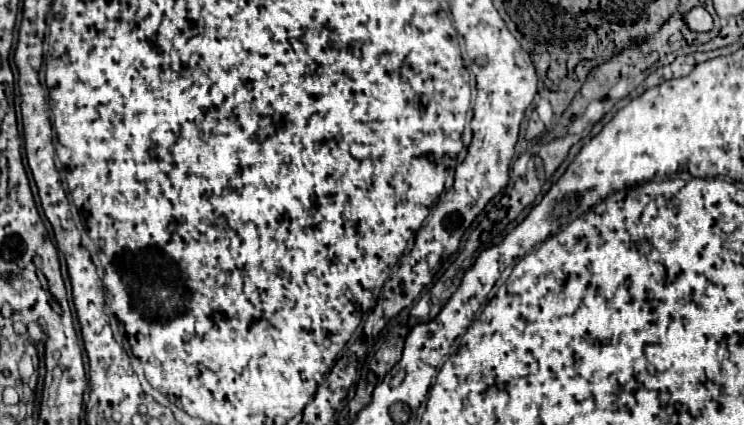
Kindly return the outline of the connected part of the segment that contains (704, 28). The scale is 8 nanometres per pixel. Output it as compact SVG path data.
M693 8L687 12L685 22L695 32L709 32L713 28L713 18L705 8Z

